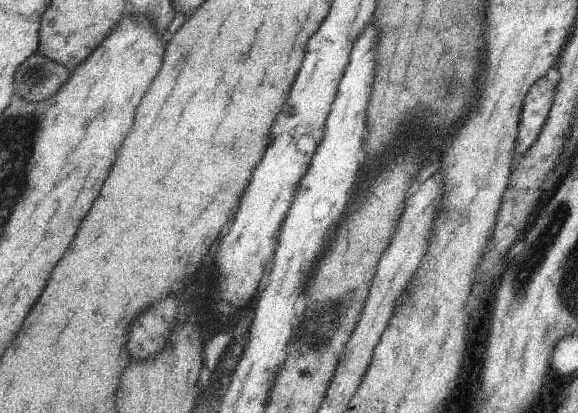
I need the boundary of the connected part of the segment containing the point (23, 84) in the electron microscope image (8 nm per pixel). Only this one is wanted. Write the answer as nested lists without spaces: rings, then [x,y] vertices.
[[[33,55],[17,71],[17,95],[31,101],[45,101],[69,81],[67,67],[43,55]]]

